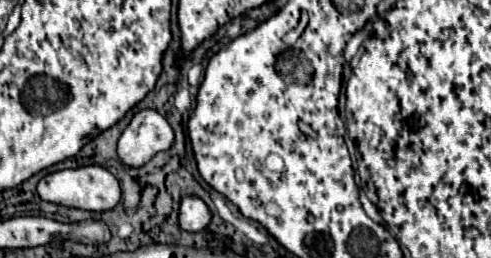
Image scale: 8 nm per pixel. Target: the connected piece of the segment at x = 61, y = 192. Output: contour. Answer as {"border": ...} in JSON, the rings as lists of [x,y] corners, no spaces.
{"border":[[[89,165],[89,167],[63,169],[63,171],[49,173],[37,183],[37,195],[43,201],[57,203],[63,207],[77,207],[87,211],[109,211],[121,201],[121,187],[119,187],[119,181],[107,169],[99,165]]]}

